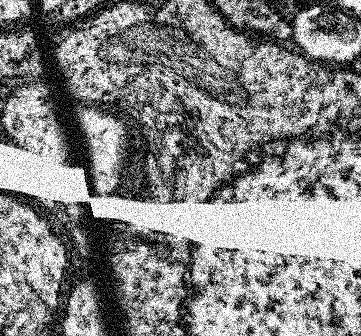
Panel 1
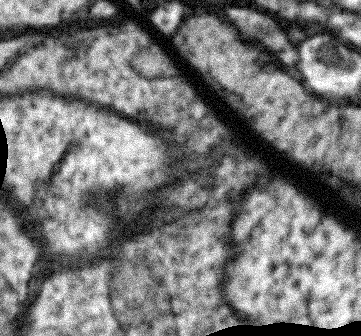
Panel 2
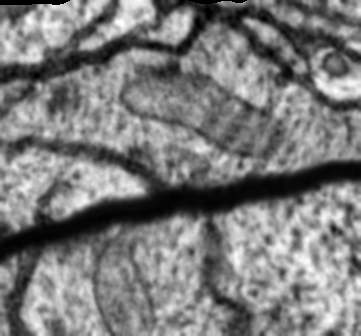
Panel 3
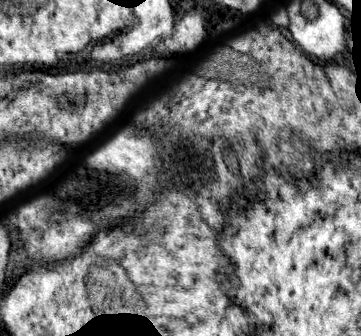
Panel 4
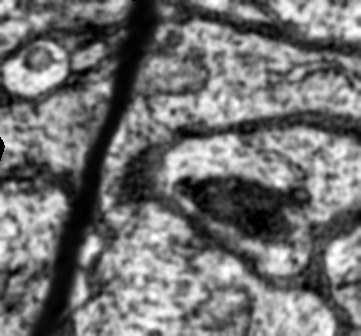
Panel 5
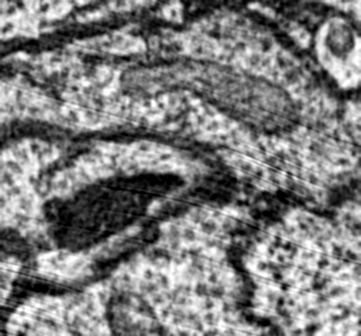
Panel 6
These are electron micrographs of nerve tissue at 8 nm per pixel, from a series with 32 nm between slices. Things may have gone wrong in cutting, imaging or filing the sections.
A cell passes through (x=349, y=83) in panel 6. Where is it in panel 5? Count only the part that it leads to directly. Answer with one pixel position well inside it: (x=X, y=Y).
(x=30, y=73)

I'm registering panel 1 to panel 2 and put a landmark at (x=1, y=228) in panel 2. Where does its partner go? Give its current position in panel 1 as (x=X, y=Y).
(x=23, y=229)

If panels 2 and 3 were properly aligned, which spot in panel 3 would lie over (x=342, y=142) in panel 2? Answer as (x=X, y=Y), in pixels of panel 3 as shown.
(x=353, y=142)

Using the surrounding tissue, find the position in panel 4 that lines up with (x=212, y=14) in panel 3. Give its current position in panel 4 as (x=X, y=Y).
(x=223, y=14)

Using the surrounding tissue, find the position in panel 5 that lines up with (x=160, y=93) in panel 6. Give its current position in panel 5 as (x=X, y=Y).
(x=172, y=92)

